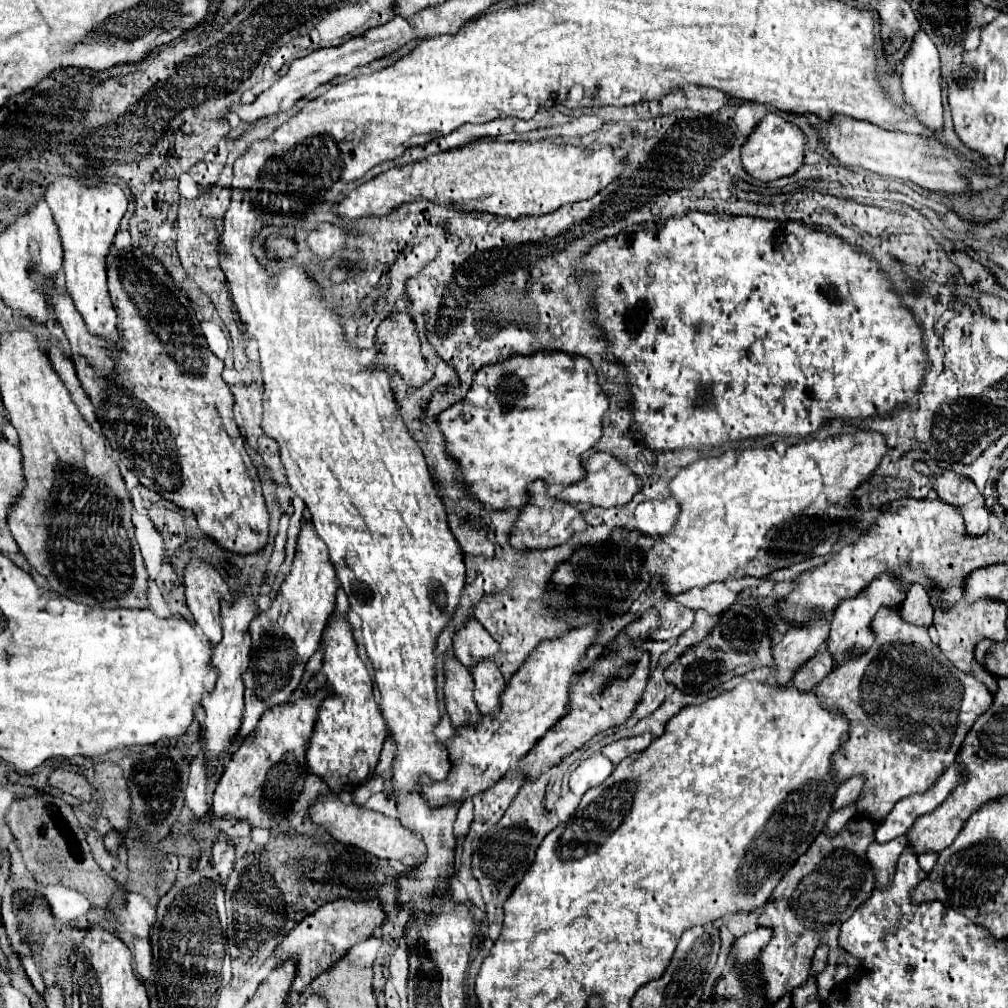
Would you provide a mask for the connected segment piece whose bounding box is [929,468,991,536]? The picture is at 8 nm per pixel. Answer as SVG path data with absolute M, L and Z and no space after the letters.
M935 468L935 472L931 472L929 478L933 490L943 502L959 506L959 510L963 510L967 534L983 536L989 528L991 514L983 506L983 496L979 494L977 486L969 478L957 476L951 470L941 470L941 468Z

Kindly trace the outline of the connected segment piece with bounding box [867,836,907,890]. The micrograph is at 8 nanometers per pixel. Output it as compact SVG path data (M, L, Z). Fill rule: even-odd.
M906 836L887 843L875 841L871 844L871 850L867 850L867 858L871 858L871 866L875 866L875 890L891 882L891 874L895 874L895 860L899 860L899 854L905 850L906 844Z

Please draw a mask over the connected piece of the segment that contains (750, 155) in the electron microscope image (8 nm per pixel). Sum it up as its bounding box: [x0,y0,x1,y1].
[741,114,805,182]

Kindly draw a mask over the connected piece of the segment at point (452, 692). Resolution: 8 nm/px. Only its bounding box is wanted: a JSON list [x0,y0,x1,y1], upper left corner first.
[443,656,479,728]

